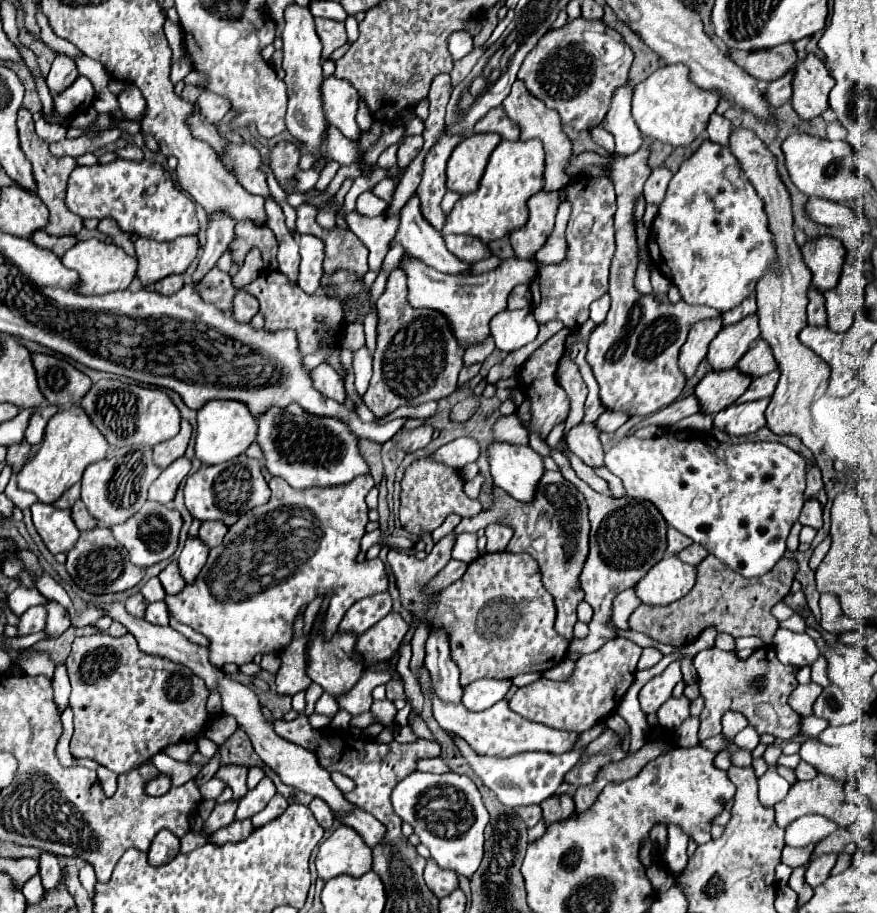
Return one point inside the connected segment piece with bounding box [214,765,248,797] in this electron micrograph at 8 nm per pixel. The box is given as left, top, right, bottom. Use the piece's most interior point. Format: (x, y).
(234, 775)

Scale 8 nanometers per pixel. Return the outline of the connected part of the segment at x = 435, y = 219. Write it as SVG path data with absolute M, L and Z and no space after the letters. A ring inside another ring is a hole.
M444 129L440 139L436 141L436 145L428 151L428 155L424 159L424 173L422 173L422 181L416 189L416 193L422 203L422 215L434 229L442 229L442 223L446 219L446 215L440 207L440 201L446 193L446 173L444 173L446 161L462 139L464 137L446 133L446 129Z

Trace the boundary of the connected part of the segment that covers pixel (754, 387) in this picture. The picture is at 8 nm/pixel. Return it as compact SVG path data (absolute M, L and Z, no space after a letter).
M772 371L770 375L752 379L750 387L740 395L740 399L736 403L748 403L748 401L758 401L758 399L764 399L764 397L770 397L776 389L778 377L780 377L780 371Z

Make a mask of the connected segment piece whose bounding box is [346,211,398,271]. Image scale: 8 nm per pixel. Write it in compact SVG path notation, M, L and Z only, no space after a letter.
M356 211L346 219L350 231L368 247L368 265L372 271L382 267L382 261L388 253L388 245L394 237L394 229L398 229L398 215L378 215L378 217L364 217Z

